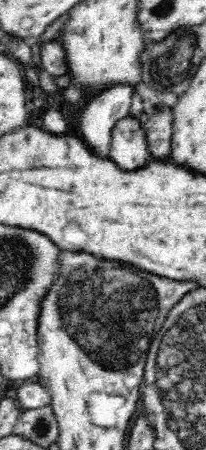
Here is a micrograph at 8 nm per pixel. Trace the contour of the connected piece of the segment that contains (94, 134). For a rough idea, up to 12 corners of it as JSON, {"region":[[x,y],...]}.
{"region":[[108,87],[82,111],[79,134],[109,155],[114,122],[130,114],[134,87]]}

